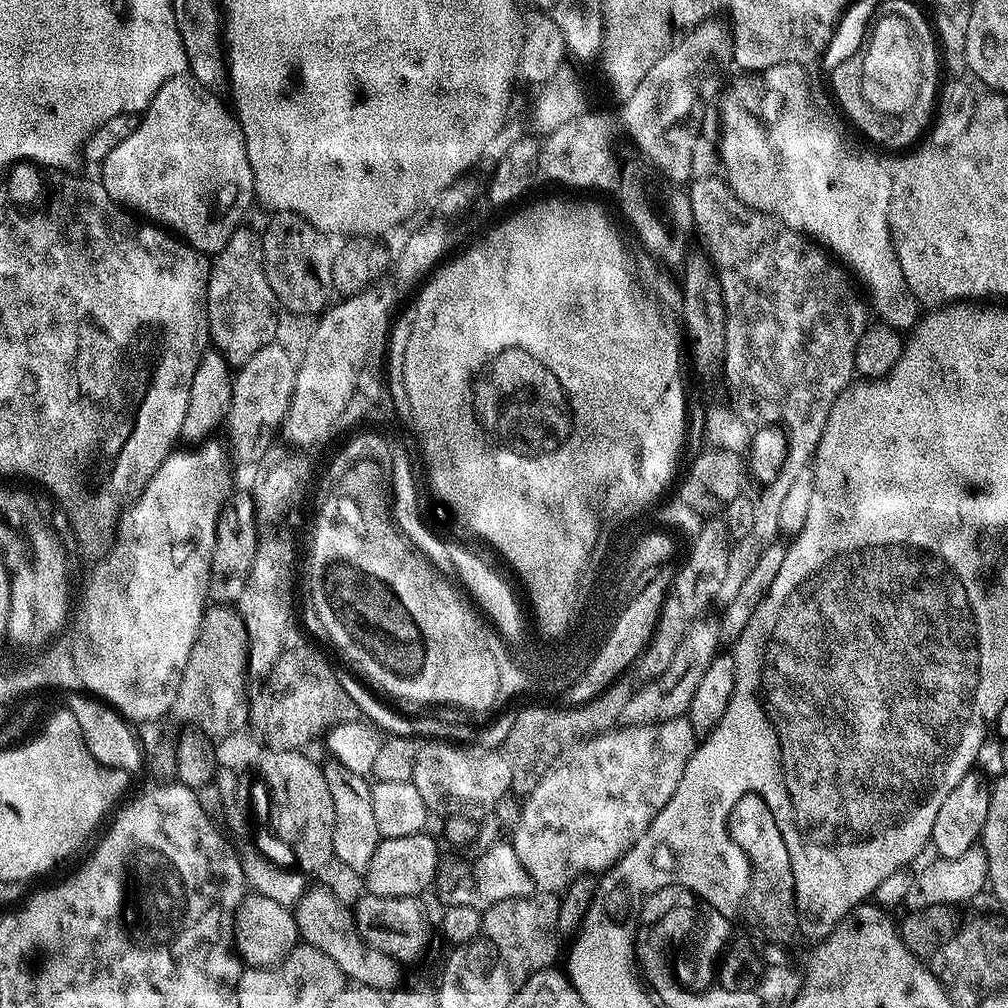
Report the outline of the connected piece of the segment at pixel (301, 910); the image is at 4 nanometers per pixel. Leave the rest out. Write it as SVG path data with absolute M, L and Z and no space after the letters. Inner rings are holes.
M309 887L296 901L294 915L299 939L334 958L338 970L342 970L342 974L352 984L370 986L385 994L391 994L401 987L400 961L390 954L382 954L382 950L370 946L360 937L353 909L349 905L347 908L330 889Z

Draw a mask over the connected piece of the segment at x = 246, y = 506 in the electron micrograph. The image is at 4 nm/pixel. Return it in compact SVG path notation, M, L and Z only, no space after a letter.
M251 491L235 492L225 499L220 508L212 551L212 573L208 583L208 595L220 606L228 606L239 601L256 553L256 515Z

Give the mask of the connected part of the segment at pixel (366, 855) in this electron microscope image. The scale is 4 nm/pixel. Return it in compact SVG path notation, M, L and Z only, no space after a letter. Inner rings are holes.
M329 759L328 762L329 764L323 765L323 769L326 787L330 790L330 799L334 801L334 850L332 854L350 871L360 874L367 868L370 858L374 856L374 850L382 839L378 834L370 799L372 784L365 777L354 774L354 770L346 770L346 766L342 766L336 759Z

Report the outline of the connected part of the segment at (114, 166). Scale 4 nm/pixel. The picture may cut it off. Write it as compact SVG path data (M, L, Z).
M191 74L170 78L143 109L134 134L125 138L98 168L98 179L115 204L147 218L205 254L220 252L230 242L236 229L245 223L244 215L248 207L253 207L256 190L240 121L220 100Z

